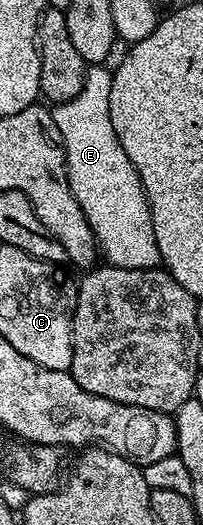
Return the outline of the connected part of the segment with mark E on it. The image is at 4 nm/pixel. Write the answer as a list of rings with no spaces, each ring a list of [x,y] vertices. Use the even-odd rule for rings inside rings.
[[[90,64],[85,71],[83,91],[79,91],[75,99],[54,104],[51,112],[55,119],[55,127],[59,127],[59,135],[65,144],[69,186],[75,199],[79,199],[79,207],[83,207],[83,215],[87,215],[91,231],[97,236],[100,256],[108,264],[120,269],[155,269],[161,265],[161,256],[159,243],[155,243],[155,227],[151,223],[149,200],[131,159],[127,159],[127,151],[123,151],[123,143],[119,143],[119,135],[115,135],[115,127],[111,127],[109,104],[112,78],[108,64]]]

